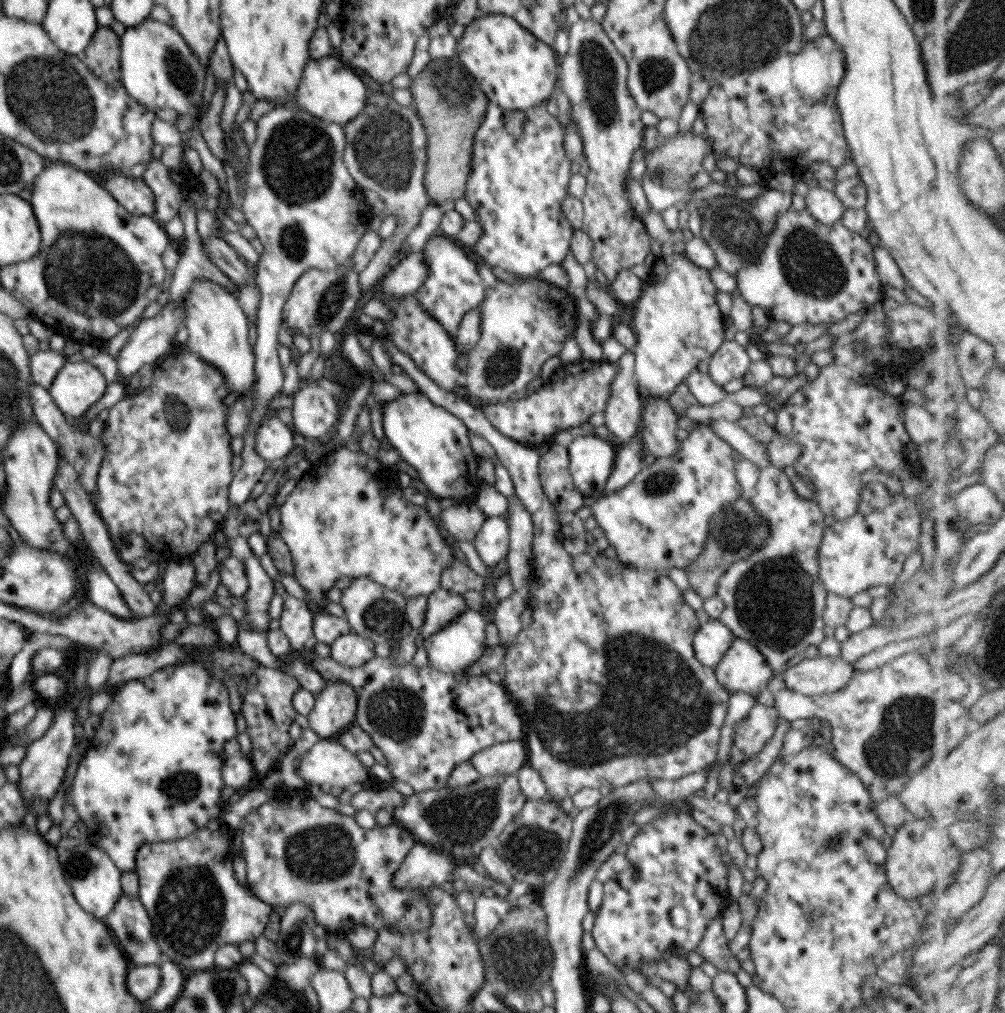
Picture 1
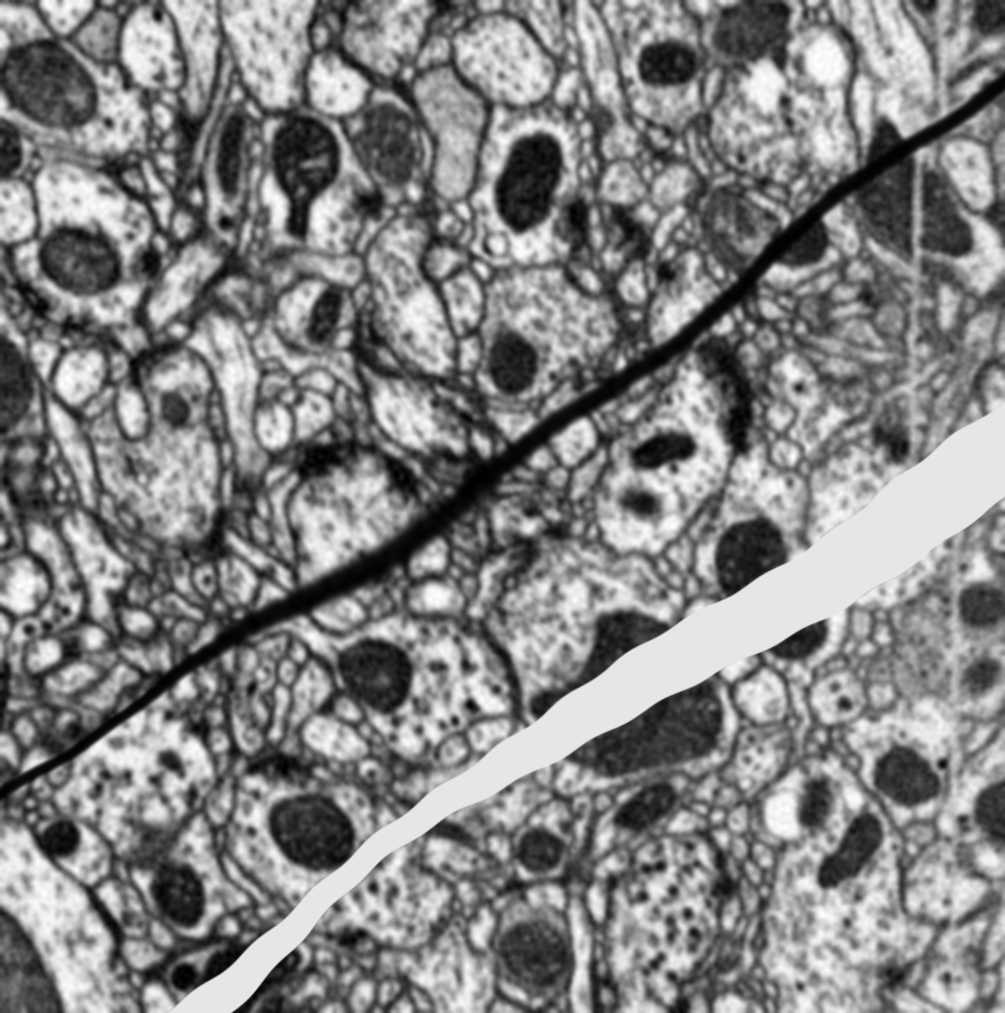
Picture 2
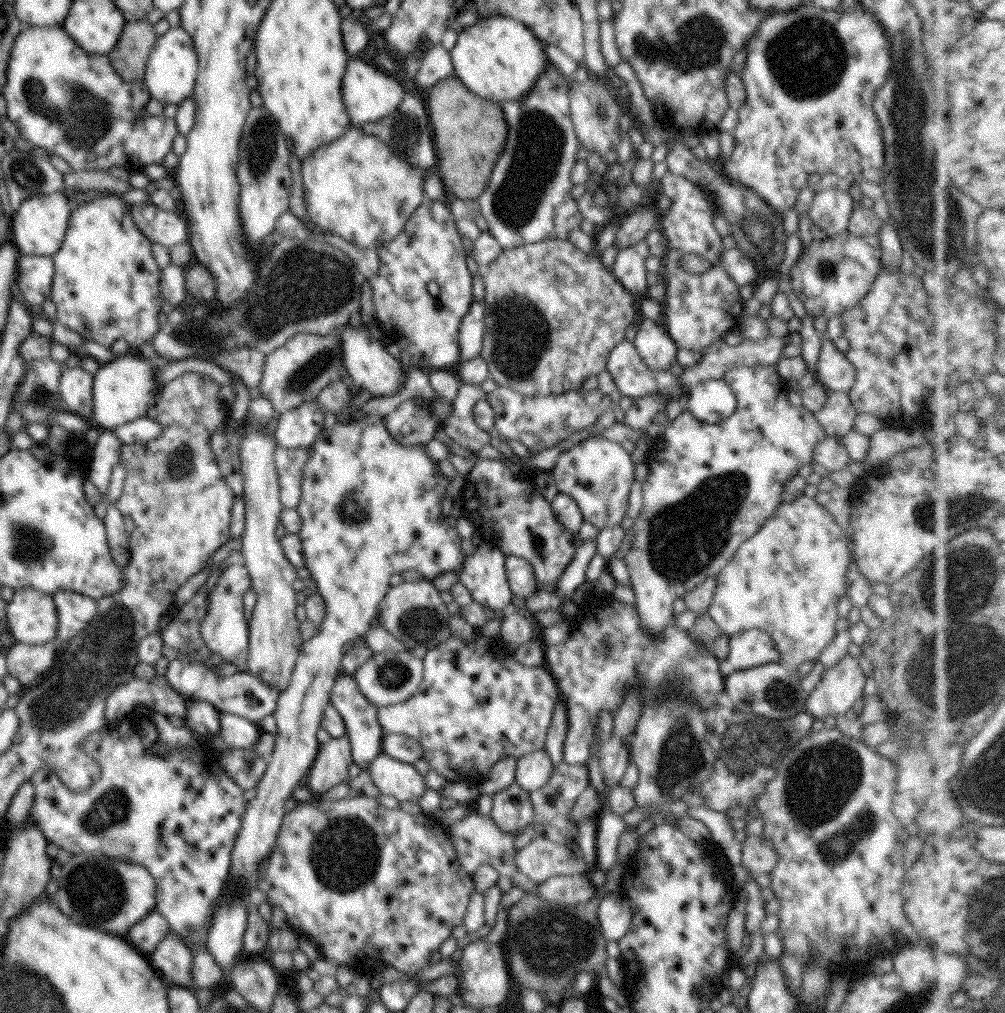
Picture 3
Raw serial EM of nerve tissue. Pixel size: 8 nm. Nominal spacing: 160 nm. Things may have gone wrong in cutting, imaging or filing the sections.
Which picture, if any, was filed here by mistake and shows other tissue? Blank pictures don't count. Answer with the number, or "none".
none

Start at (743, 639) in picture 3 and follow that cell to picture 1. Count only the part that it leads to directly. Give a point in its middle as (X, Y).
(712, 641)

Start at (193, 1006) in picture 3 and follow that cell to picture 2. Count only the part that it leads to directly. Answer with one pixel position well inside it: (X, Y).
(160, 1007)

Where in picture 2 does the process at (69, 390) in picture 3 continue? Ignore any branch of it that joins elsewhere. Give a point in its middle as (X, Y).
(44, 355)

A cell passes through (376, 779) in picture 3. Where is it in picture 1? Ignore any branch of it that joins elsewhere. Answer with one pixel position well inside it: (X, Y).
(329, 762)

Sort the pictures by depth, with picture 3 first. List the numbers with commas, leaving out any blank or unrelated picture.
3, 2, 1

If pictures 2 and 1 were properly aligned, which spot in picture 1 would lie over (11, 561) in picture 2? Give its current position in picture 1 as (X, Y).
(18, 570)

